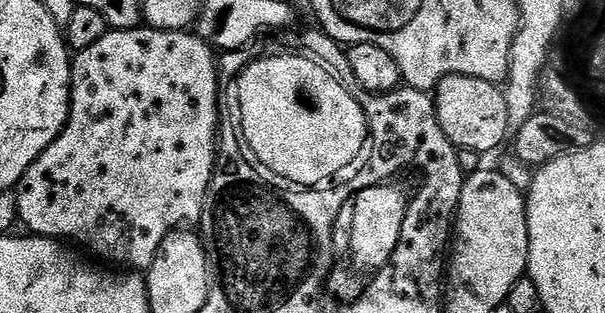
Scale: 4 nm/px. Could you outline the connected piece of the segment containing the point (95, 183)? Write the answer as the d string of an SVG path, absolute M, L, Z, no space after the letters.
M140 26L122 30L108 30L101 42L89 46L71 61L71 113L61 134L35 159L17 185L16 206L18 223L36 236L64 238L76 236L87 248L92 248L107 260L116 260L119 266L131 270L150 268L161 242L173 231L184 226L198 225L203 217L203 203L215 172L217 141L219 139L219 64L216 49L202 40L194 31L170 32Z

